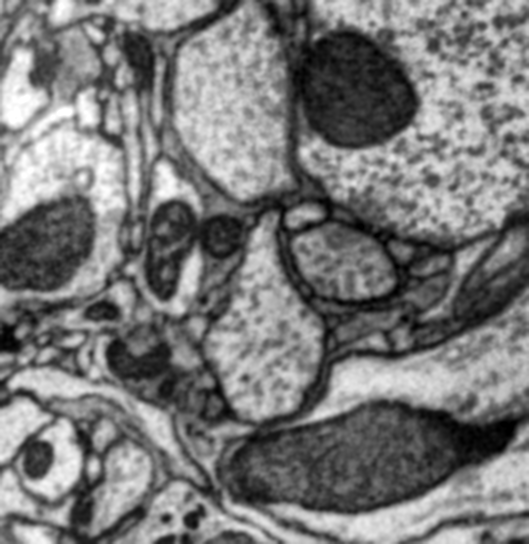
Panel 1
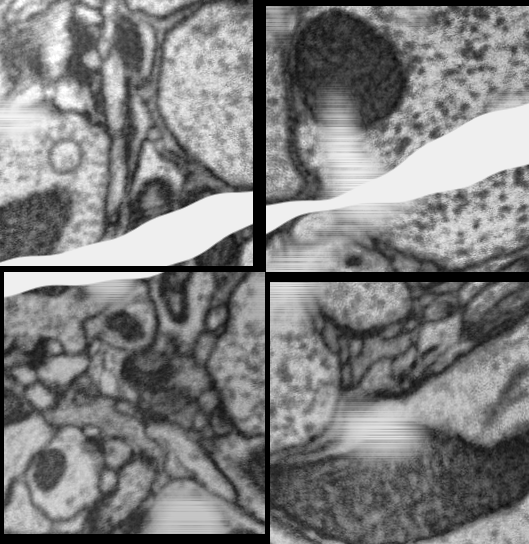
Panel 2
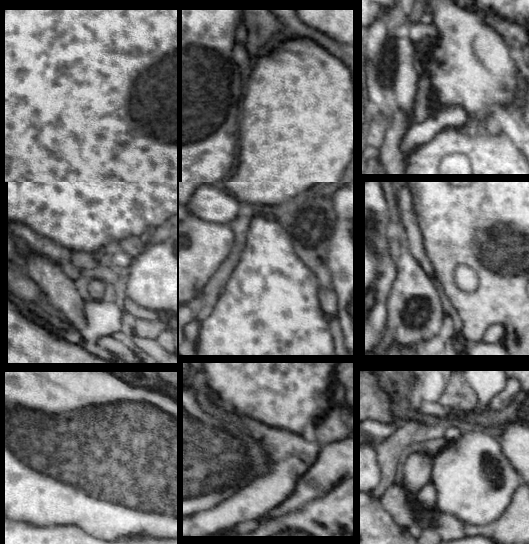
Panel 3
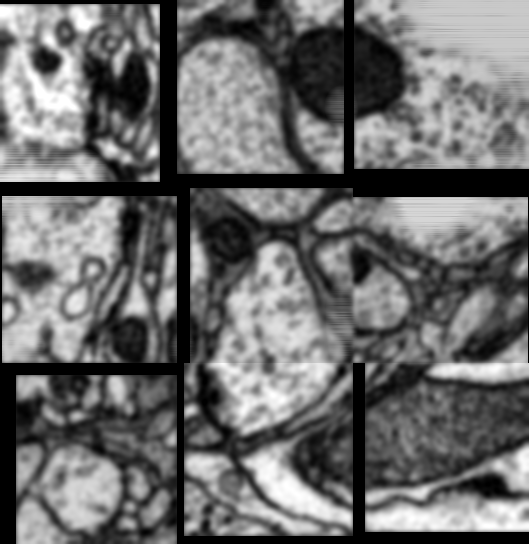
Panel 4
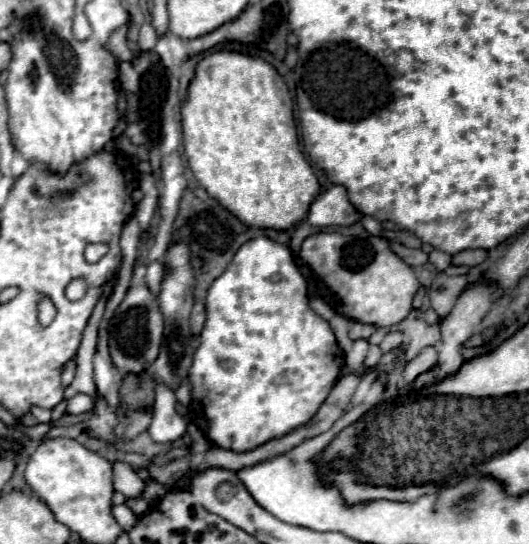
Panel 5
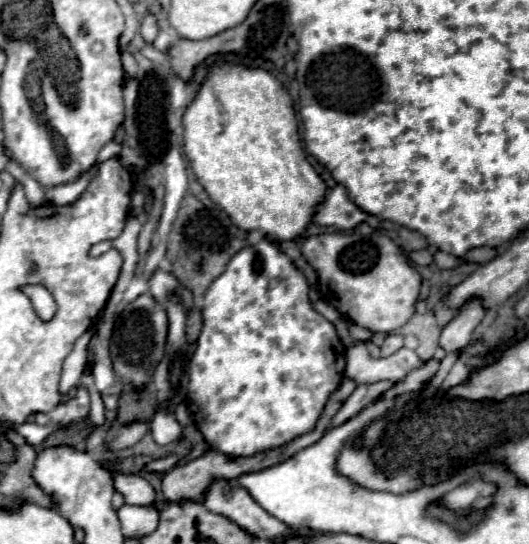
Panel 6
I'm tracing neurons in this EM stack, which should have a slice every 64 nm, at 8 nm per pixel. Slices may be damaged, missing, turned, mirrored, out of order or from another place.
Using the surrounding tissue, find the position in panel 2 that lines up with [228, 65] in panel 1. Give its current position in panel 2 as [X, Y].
[213, 46]

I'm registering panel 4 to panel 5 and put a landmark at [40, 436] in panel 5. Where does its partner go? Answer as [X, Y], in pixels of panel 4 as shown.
[55, 448]

